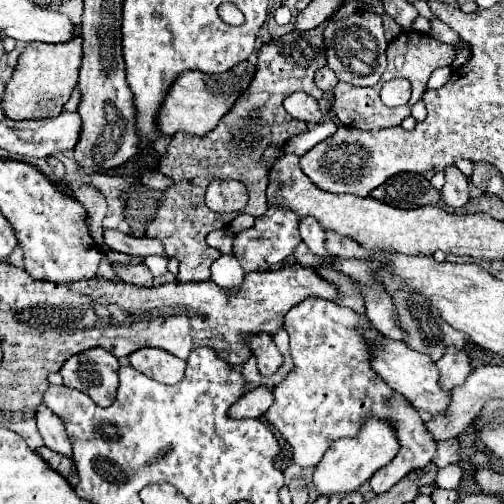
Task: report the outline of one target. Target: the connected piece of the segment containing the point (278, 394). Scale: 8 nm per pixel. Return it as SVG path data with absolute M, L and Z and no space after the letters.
M310 296L310 298L302 300L300 304L296 304L294 308L290 308L290 312L286 314L286 320L284 320L284 330L290 336L290 354L292 354L292 360L296 366L284 378L284 382L274 388L274 392L272 392L274 402L268 408L266 418L280 432L280 436L292 446L292 456L298 466L316 466L334 440L356 436L360 426L368 418L390 420L396 428L402 448L400 448L398 456L390 464L380 468L376 472L376 476L372 476L372 480L370 480L372 490L376 494L384 494L396 482L400 482L404 478L404 474L408 474L414 468L428 466L432 462L432 456L436 454L436 440L432 438L432 434L426 432L424 422L420 420L418 412L410 406L410 402L402 400L400 394L392 392L392 388L388 388L386 382L368 366L368 362L370 362L368 344L354 330L366 322L368 320L364 314L360 316L360 314L352 312L350 308L338 306L332 300L324 300L324 298L316 298L316 296Z

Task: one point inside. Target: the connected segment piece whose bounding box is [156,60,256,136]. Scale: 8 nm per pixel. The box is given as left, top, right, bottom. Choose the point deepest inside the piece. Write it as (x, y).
(196, 102)

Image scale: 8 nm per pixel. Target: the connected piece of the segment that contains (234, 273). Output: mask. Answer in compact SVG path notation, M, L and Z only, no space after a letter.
M222 254L218 260L214 260L212 268L210 268L210 278L226 290L238 288L244 280L244 270L240 266L240 262L236 262L234 256L230 254Z

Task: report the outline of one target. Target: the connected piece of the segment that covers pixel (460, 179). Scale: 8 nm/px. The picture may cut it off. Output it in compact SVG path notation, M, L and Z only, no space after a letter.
M448 166L444 172L446 184L440 190L444 204L450 208L462 208L468 202L468 178L456 166Z

